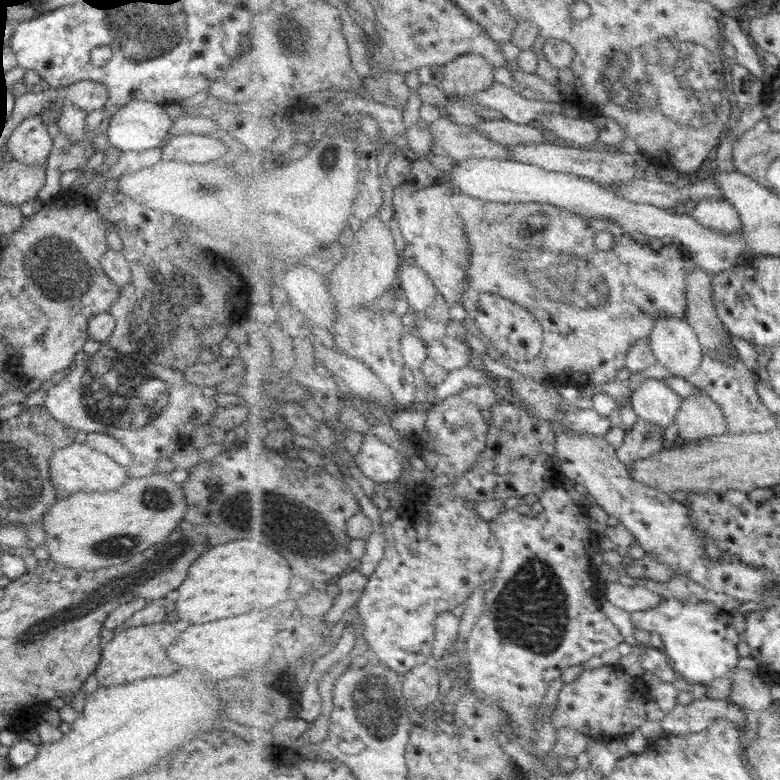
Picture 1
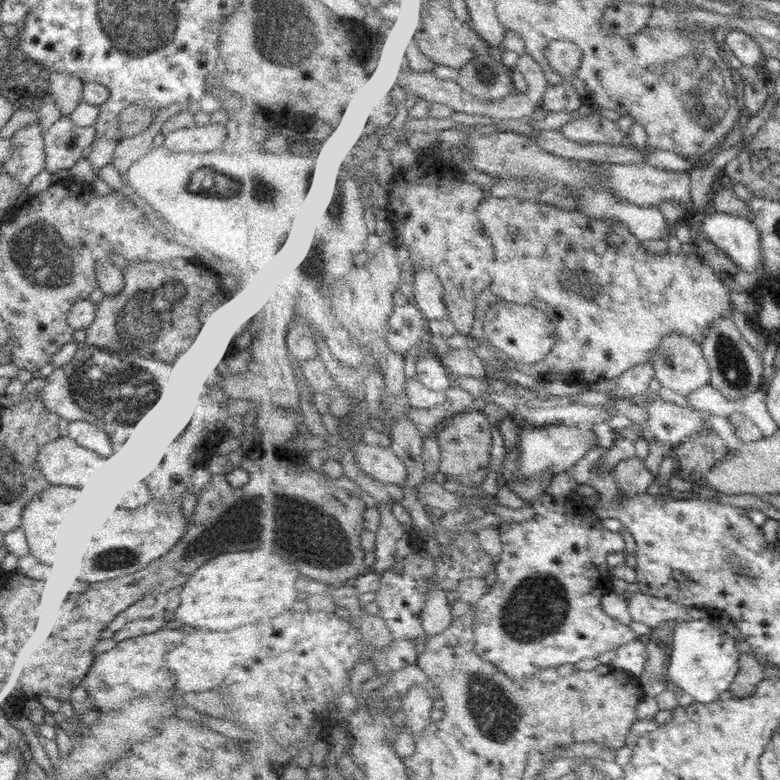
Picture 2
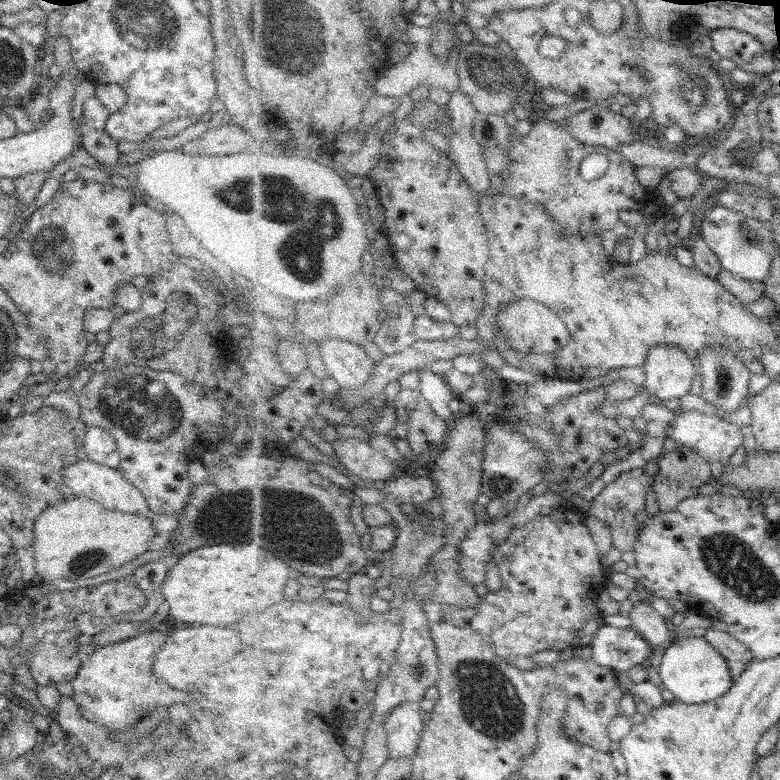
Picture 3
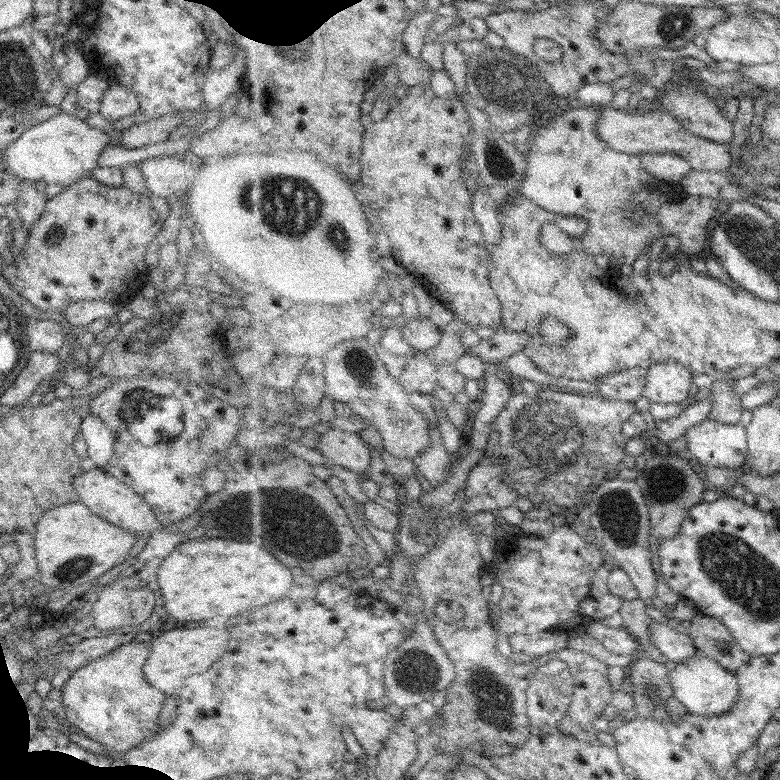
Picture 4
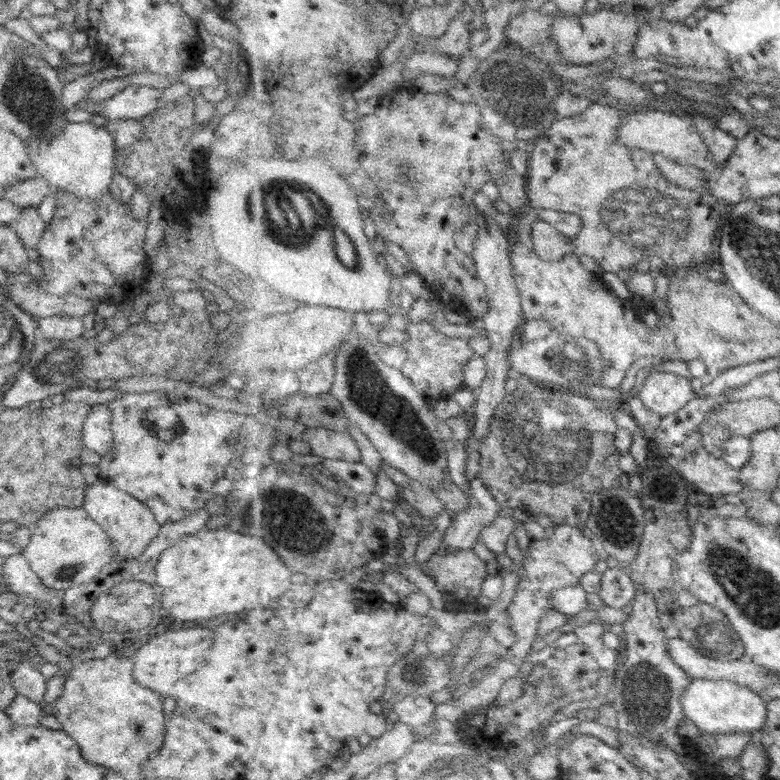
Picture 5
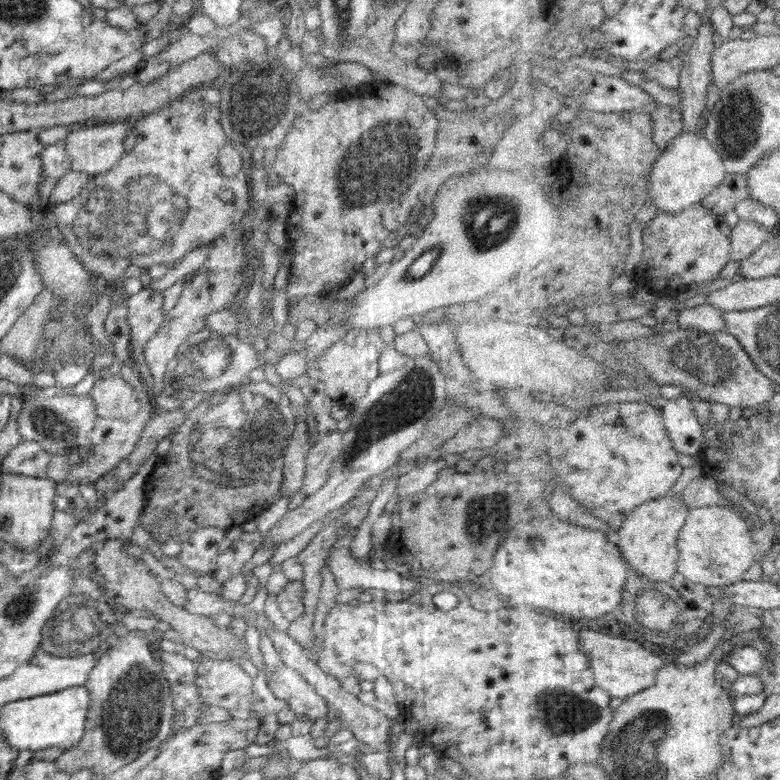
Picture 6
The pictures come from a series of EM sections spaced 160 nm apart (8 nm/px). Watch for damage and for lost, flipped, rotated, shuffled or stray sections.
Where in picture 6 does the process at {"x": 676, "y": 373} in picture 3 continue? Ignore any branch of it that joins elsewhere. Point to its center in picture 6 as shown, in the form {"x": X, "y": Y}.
{"x": 112, "y": 398}

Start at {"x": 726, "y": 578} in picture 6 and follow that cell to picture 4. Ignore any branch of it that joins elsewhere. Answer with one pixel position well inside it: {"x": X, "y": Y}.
{"x": 73, "y": 548}

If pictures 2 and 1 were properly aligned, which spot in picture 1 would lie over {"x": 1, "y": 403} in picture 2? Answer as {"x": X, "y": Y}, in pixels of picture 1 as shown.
{"x": 19, "y": 413}

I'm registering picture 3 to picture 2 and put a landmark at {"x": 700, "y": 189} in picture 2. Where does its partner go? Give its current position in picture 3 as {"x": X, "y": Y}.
{"x": 690, "y": 183}

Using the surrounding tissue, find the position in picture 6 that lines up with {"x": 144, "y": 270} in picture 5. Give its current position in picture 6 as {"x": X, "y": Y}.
{"x": 635, "y": 270}

